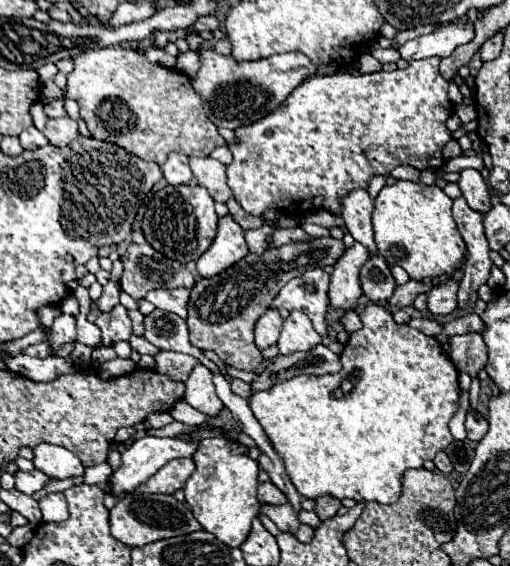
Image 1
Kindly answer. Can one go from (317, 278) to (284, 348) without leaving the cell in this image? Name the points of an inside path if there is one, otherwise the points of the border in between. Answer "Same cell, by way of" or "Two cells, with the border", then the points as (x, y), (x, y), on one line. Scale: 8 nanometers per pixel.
Two cells, with the border (291, 311), (298, 310), (299, 312), (303, 312), (303, 314), (306, 314), (311, 319), (311, 322), (313, 323), (315, 330), (324, 338)

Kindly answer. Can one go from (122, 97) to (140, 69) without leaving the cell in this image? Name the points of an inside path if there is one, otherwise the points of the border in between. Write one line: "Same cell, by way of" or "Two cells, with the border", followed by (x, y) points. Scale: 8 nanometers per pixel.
Same cell, by way of (141, 84)

